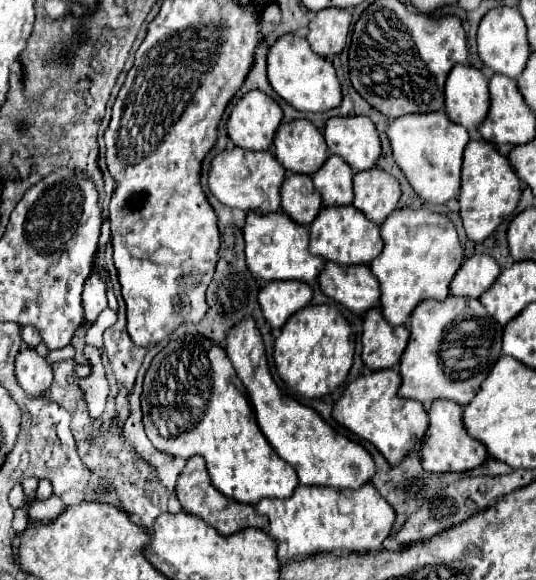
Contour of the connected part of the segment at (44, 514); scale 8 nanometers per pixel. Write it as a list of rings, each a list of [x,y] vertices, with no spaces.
[[[52,495],[46,501],[35,500],[31,506],[27,506],[27,510],[29,510],[29,520],[51,522],[65,510],[65,504],[61,502],[59,496]]]

